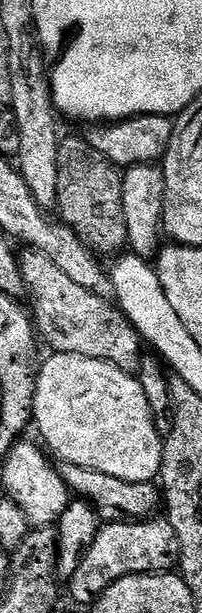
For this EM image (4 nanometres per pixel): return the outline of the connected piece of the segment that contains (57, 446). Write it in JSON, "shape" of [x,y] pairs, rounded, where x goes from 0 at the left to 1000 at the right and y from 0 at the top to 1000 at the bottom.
{"shape":[[[252,574],[243,581],[248,584],[233,589],[223,584],[203,591],[188,604],[188,623],[178,625],[178,644],[168,646],[168,693],[178,695],[178,701],[188,700],[193,710],[228,718],[233,728],[223,726],[223,731],[292,754],[332,752],[337,755],[376,755],[376,762],[455,762],[455,768],[515,768],[515,775],[574,775],[574,781],[614,781],[634,788],[762,785],[802,770],[802,721],[812,716],[772,703],[762,672],[733,664],[733,644],[713,644],[713,631],[683,623],[678,613],[658,608],[594,605],[594,599],[574,599],[530,589],[436,586],[436,579]]]}

